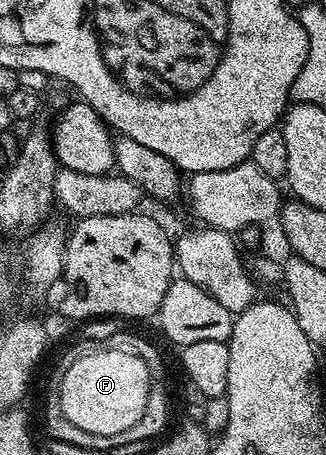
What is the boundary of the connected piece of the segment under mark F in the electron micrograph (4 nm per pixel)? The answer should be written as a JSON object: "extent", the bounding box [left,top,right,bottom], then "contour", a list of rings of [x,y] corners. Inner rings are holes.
{"extent":[60,348,154,439],"contour":[[[98,348],[78,359],[66,371],[60,385],[62,411],[74,427],[88,433],[89,438],[111,439],[126,427],[134,427],[146,411],[146,399],[154,378],[139,352],[127,349]]]}

